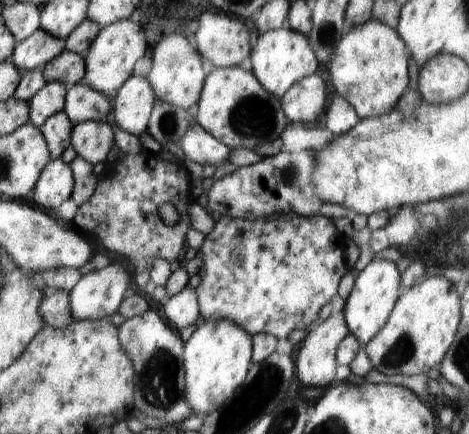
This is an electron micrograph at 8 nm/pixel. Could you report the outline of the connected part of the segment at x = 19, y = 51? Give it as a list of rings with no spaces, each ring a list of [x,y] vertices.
[[[43,28],[31,39],[19,42],[12,62],[25,74],[31,70],[44,70],[55,58],[58,58],[67,49],[67,40],[58,38]]]

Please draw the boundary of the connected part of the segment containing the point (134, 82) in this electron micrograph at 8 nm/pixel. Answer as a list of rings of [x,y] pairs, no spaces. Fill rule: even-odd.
[[[132,75],[115,100],[115,121],[124,131],[142,136],[149,132],[157,94],[151,81]]]

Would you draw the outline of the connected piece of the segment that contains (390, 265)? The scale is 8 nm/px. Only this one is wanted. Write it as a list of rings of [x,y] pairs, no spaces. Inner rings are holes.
[[[374,258],[358,273],[342,312],[346,319],[346,328],[356,337],[362,348],[365,348],[390,320],[394,304],[398,304],[398,296],[401,295],[398,294],[398,288],[400,274],[394,262]]]

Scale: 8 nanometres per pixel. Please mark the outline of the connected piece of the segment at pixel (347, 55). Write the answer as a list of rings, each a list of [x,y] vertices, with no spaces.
[[[378,19],[347,28],[329,62],[334,90],[351,104],[360,119],[368,119],[394,110],[408,88],[408,52],[403,37]]]

